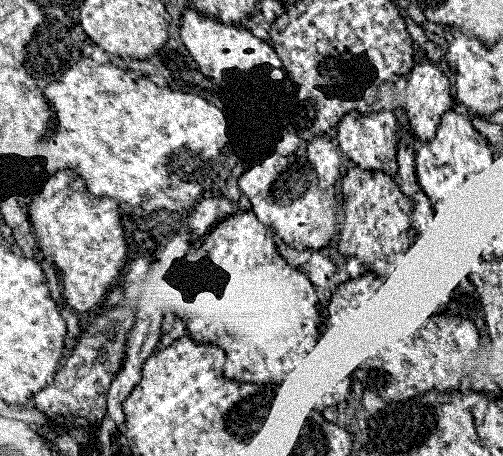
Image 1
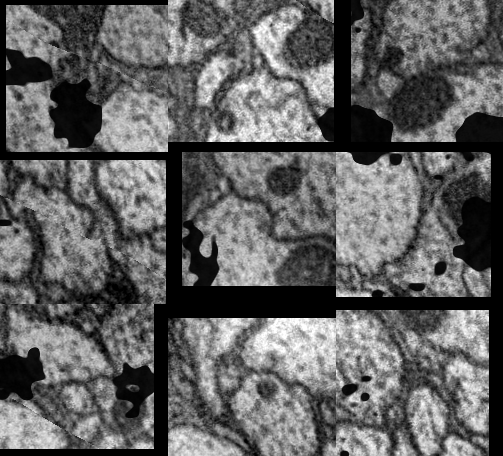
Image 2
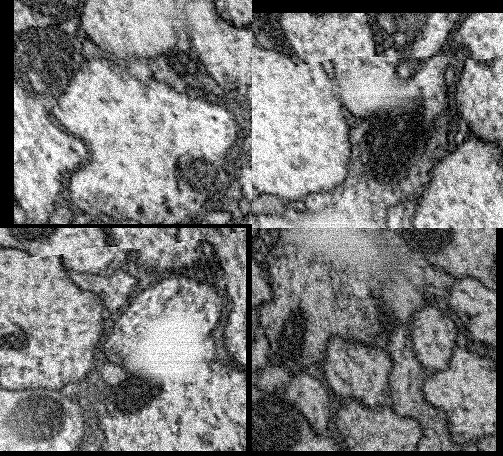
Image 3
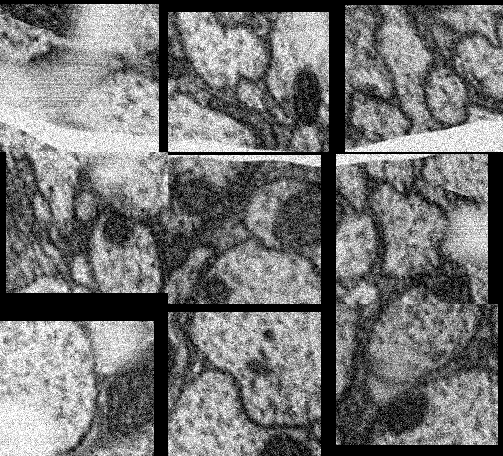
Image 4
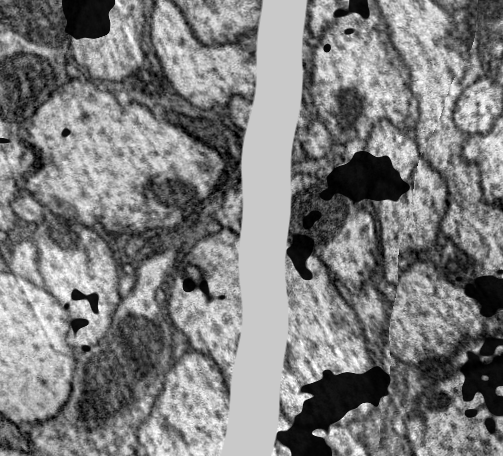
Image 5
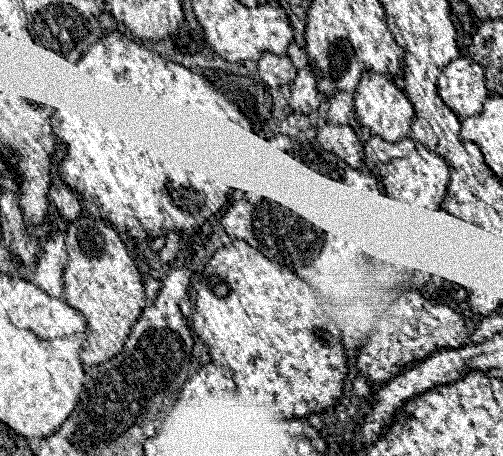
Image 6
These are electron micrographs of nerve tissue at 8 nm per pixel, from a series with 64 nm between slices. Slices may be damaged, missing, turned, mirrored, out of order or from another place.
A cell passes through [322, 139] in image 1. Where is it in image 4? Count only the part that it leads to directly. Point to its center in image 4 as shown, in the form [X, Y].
[347, 178]

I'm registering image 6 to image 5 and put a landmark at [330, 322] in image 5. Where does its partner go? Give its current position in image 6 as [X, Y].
[309, 337]

